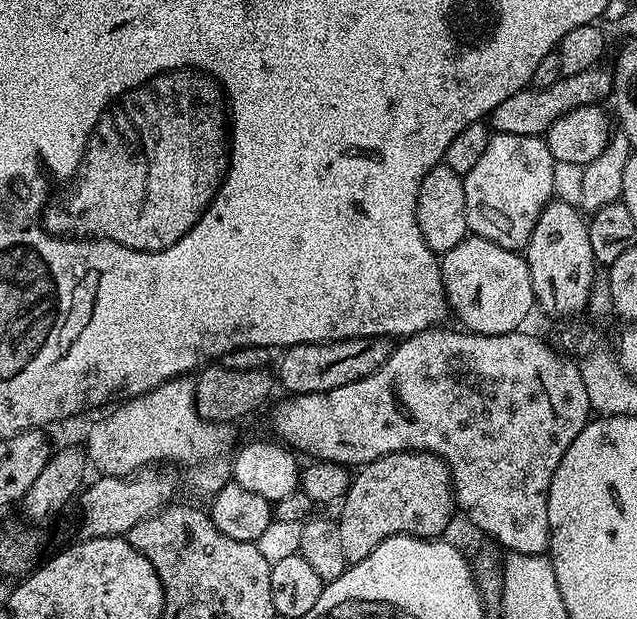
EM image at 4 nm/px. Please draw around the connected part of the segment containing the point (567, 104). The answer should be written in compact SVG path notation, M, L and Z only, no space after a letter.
M594 68L587 72L579 72L570 78L562 76L555 84L540 88L526 88L515 92L515 96L507 96L503 104L493 109L487 122L498 134L511 136L541 136L549 130L553 122L559 120L564 113L583 105L600 103L610 97L613 89L613 76L608 69Z

